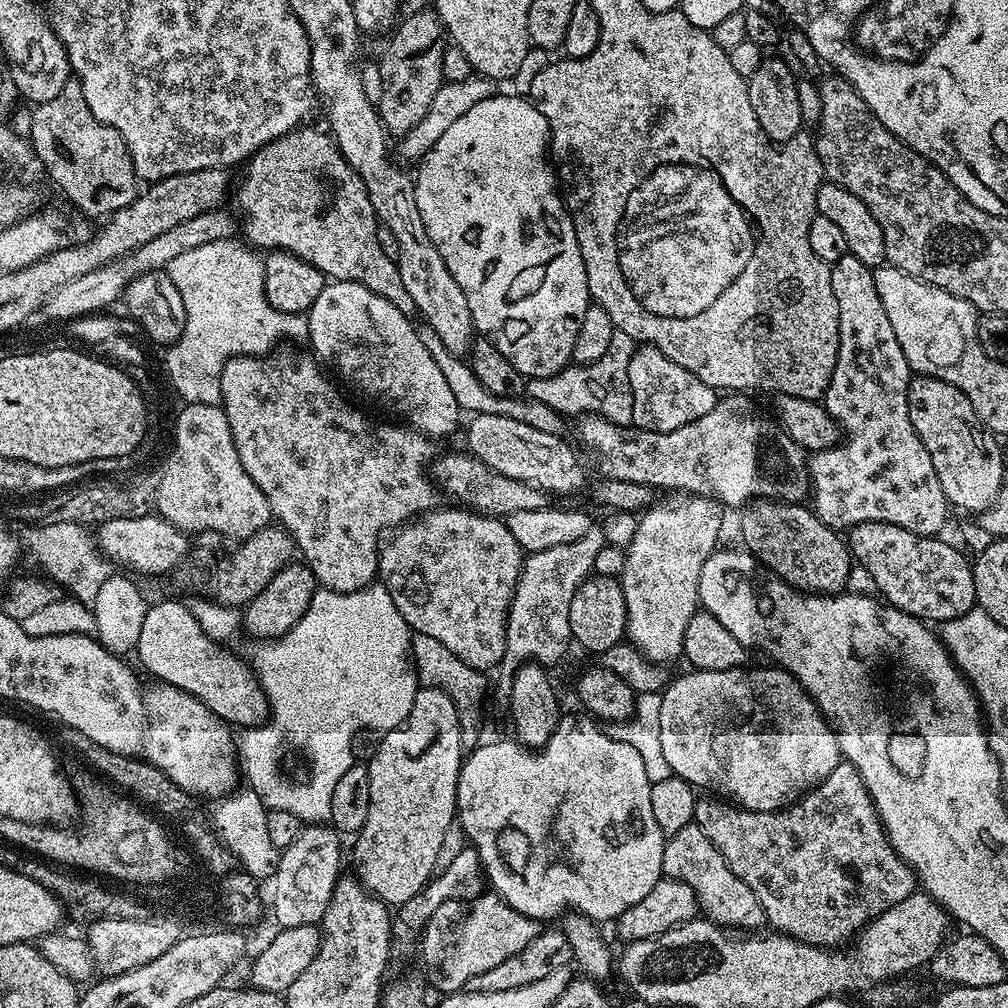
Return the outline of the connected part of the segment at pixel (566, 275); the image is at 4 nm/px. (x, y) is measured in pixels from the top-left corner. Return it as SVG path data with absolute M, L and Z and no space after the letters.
M494 94L478 106L466 110L458 122L454 122L434 142L434 146L419 161L417 172L414 172L416 182L416 197L418 198L418 214L422 214L422 226L426 226L426 234L430 234L430 242L434 242L434 250L442 254L442 262L446 262L446 270L454 274L454 282L466 294L466 306L470 306L472 323L475 331L483 339L488 340L526 378L533 380L546 380L559 377L560 371L569 367L572 360L572 351L579 327L582 326L583 315L590 305L588 283L586 282L586 266L582 262L582 250L578 250L578 238L574 234L572 217L568 215L567 208L561 193L558 191L558 180L554 175L554 164L550 159L550 141L548 138L548 123L546 118L536 109L531 99L520 96L500 96Z

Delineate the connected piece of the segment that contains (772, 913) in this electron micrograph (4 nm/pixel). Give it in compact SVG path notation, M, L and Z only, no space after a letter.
M841 762L818 787L779 812L752 812L720 798L708 799L712 800L697 799L695 824L714 842L726 866L754 890L765 921L783 935L836 950L847 945L874 918L917 891L915 872L888 840L876 804L853 764Z

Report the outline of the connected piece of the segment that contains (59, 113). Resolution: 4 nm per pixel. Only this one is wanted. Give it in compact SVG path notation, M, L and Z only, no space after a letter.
M70 78L58 98L35 105L30 115L27 135L31 146L44 164L47 179L64 191L67 203L75 211L85 218L107 218L134 202L138 177L126 142L118 130L94 118L79 80Z

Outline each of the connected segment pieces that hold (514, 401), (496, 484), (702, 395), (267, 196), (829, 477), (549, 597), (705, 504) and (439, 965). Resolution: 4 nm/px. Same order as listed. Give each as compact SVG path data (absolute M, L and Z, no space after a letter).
M421 323L417 327L417 334L432 355L432 360L436 360L436 364L443 373L461 411L471 415L499 414L518 422L526 422L528 426L533 426L536 430L542 430L543 433L559 435L562 432L563 420L565 419L561 416L561 413L554 411L552 407L546 406L545 403L524 396L511 397L490 394L478 381L471 365L466 363L461 357L450 354L446 346L438 339L438 334L434 334L434 330L430 330L428 324Z
M464 450L448 452L445 456L437 455L430 465L430 475L437 489L452 499L449 501L479 512L481 516L506 518L518 510L542 510L550 504L549 493L526 482L518 482L518 478L506 478L504 474L498 474L478 457Z
M640 344L633 351L628 373L630 374L630 390L634 398L632 424L651 432L673 432L678 430L682 426L702 418L702 414L710 414L710 410L714 410L718 399L717 389L706 386L706 382L702 382L697 376L690 374L690 370L678 366L678 362L670 362L670 358L666 358L666 354L662 354L662 350L658 350L652 344Z
M297 127L272 140L249 157L246 174L234 194L242 210L242 234L249 245L260 250L276 250L294 253L310 262L333 281L360 283L378 296L386 298L402 314L413 317L417 311L414 300L406 292L397 264L379 245L377 230L380 223L366 194L365 184L357 172L349 166L331 135L314 128Z
M850 255L838 258L838 262L831 265L831 270L830 287L834 289L834 298L838 298L838 338L840 341L838 342L838 358L834 366L834 374L830 378L828 389L824 392L822 403L824 409L831 414L832 419L840 425L843 436L833 448L824 448L808 460L811 507L816 516L828 528L850 530L862 522L886 522L894 526L902 526L902 530L910 530L910 534L937 537L942 524L950 516L950 505L946 494L942 494L942 482L938 482L938 474L934 474L934 462L930 462L930 454L926 454L926 446L922 446L922 438L918 438L918 434L910 422L908 391L914 373L912 367L908 365L906 354L902 354L902 346L898 346L898 338L894 338L894 329L890 327L890 318L886 318L882 298L878 298L878 289L874 286L874 271L866 266L866 262L858 262L858 258Z
M593 526L578 538L578 542L570 542L566 546L550 546L550 550L529 552L523 557L520 567L520 577L517 579L516 588L513 590L512 604L508 609L508 628L506 630L505 654L498 665L500 677L494 680L496 700L500 706L507 705L512 690L514 674L524 664L543 664L553 666L568 652L568 647L573 647L572 631L570 630L570 602L574 602L574 594L582 582L593 575L594 557L598 550L605 546L603 527Z
M680 494L677 497L677 500L668 500L665 504L653 503L637 519L634 538L626 546L624 568L618 577L622 594L626 598L627 643L656 664L668 664L672 660L681 659L686 626L690 618L694 618L700 604L702 566L706 566L706 558L710 558L717 551L720 527L724 524L725 509L720 501L713 500L711 496L695 494Z
M483 894L467 902L448 901L430 915L418 937L420 960L424 963L423 975L440 994L467 989L470 978L486 974L486 970L506 962L506 958L530 946L537 931L537 921L514 910L514 906L507 904L501 896Z

